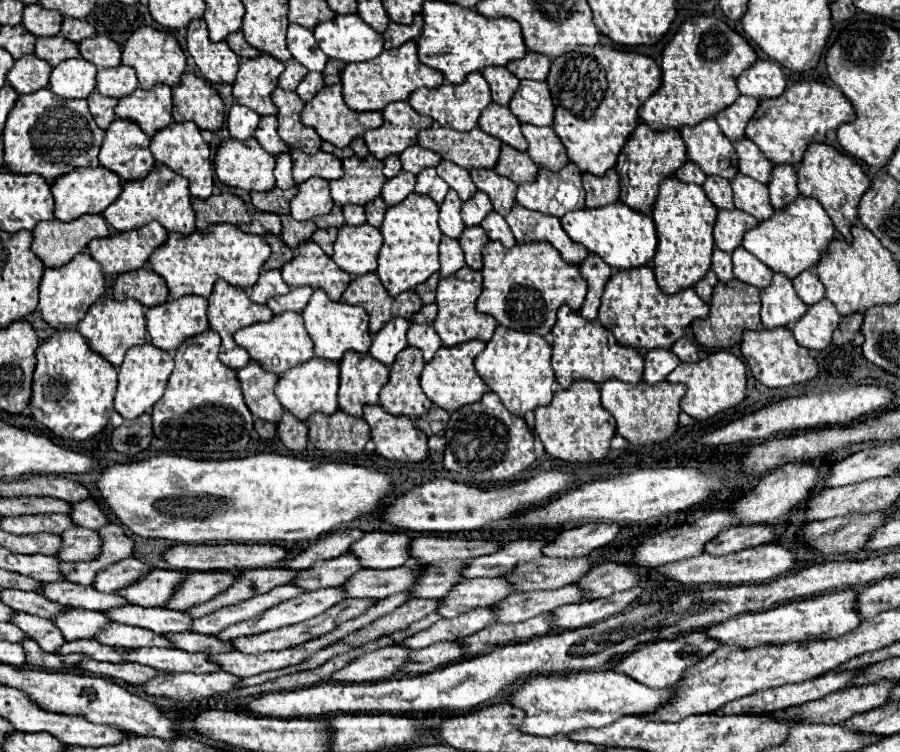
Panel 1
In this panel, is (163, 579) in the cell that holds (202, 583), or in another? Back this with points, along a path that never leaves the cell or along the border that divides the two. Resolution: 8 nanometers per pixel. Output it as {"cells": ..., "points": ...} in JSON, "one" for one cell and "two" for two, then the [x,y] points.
{"cells":"two","points":[[164,607],[165,602],[168,602],[169,598],[172,598],[173,592],[175,592],[177,586],[186,580],[188,573]]}

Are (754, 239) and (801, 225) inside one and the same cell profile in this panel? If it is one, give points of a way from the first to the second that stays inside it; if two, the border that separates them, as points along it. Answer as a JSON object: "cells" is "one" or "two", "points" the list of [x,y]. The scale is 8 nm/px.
{"cells":"one","points":[[773,243]]}

